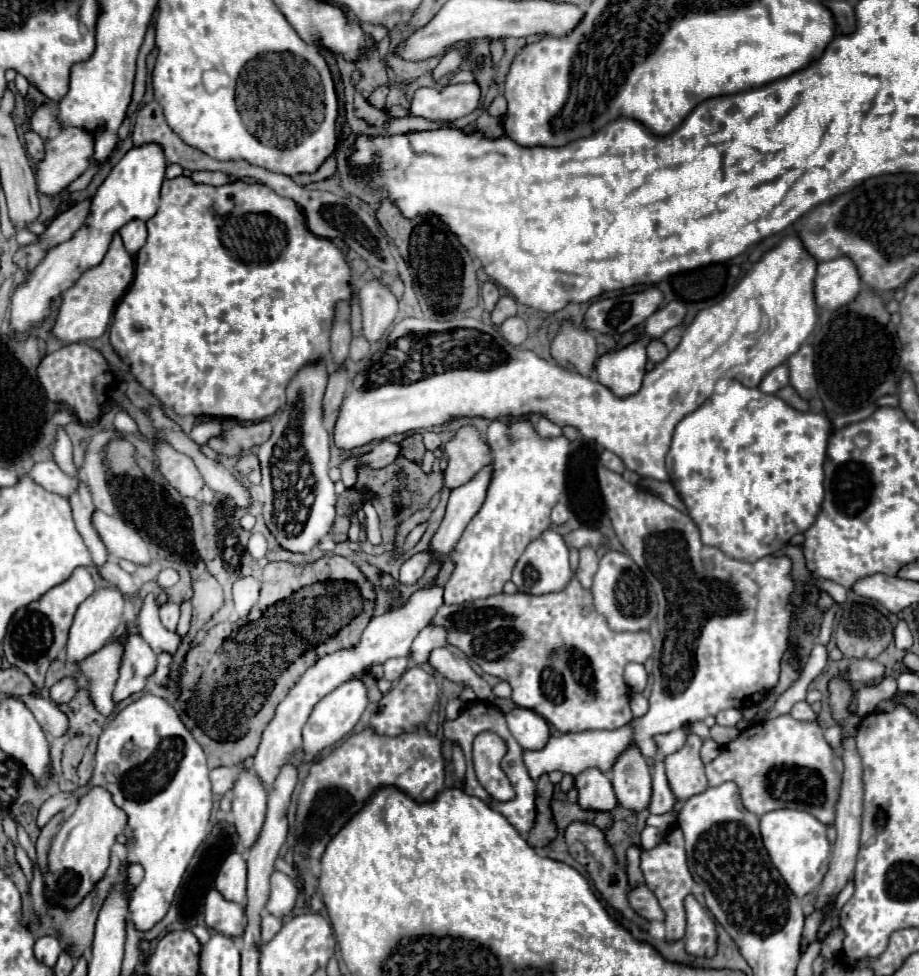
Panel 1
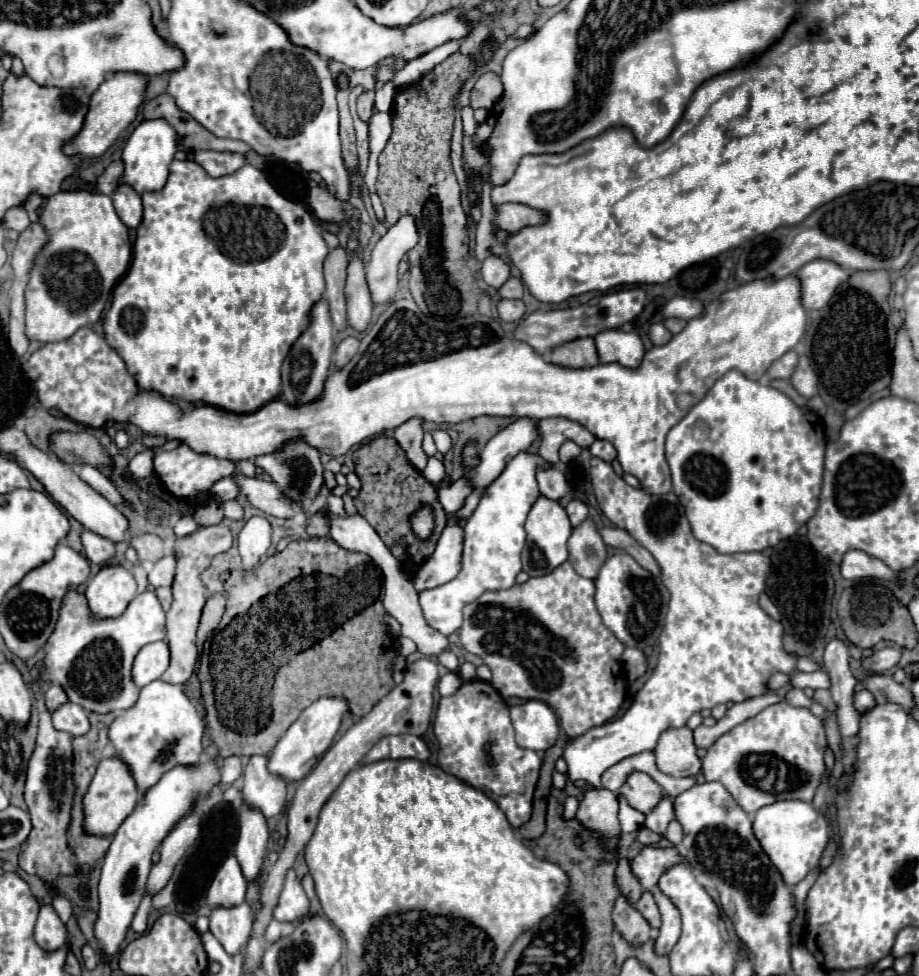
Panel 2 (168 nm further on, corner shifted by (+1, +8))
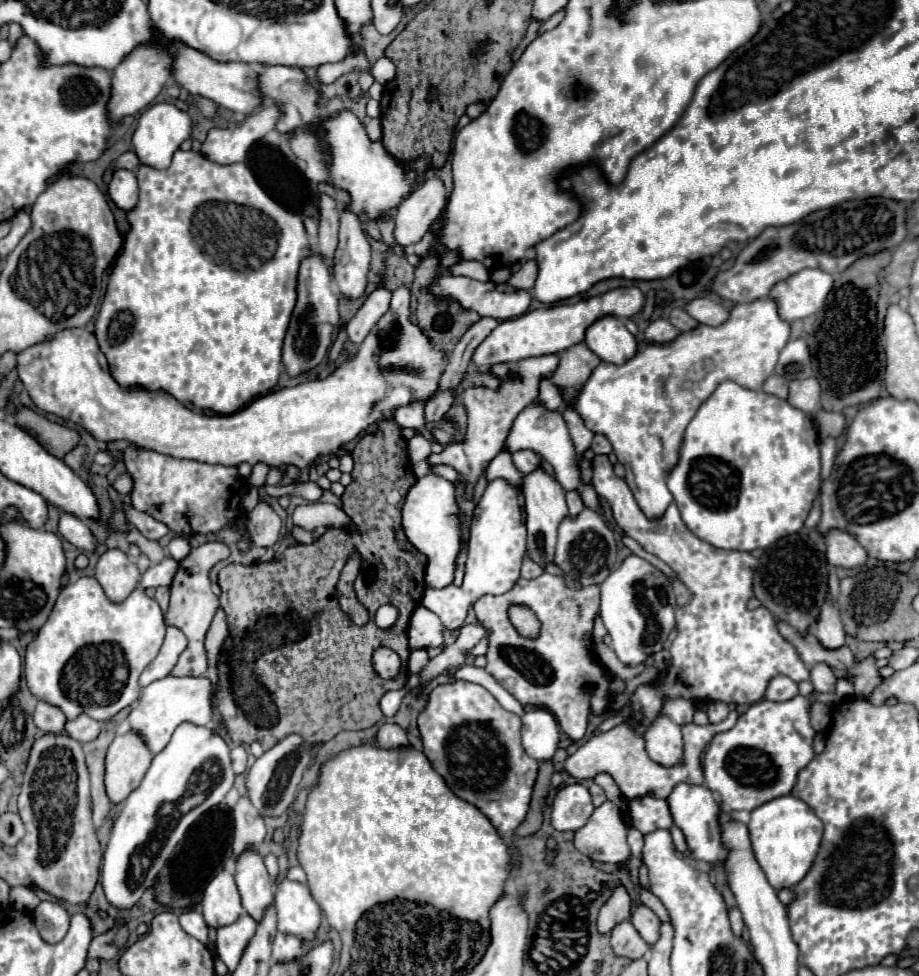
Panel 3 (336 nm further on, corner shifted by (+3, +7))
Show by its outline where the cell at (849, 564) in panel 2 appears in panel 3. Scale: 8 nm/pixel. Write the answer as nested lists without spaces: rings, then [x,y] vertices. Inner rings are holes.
[[[831,530],[825,536],[825,544],[827,544],[827,560],[829,560],[829,566],[857,568],[857,566],[863,566],[867,562],[867,552],[847,532]]]

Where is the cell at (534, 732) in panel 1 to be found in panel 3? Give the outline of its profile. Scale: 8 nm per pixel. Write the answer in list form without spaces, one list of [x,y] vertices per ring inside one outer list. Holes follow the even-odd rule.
[[[529,708],[521,716],[521,744],[523,750],[543,762],[551,760],[559,744],[559,726],[555,716],[545,708]]]

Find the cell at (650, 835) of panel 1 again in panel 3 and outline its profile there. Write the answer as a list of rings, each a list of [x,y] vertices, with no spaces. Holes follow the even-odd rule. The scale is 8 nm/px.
[[[627,824],[627,828],[629,828],[627,840],[629,840],[629,846],[631,846],[631,853],[635,854],[637,859],[642,860],[642,848],[644,845],[643,834],[637,828],[633,828],[631,824]]]

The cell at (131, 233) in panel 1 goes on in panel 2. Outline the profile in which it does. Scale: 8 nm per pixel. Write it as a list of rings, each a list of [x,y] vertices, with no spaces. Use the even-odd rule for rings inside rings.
[[[121,183],[121,185],[113,191],[113,197],[111,197],[111,199],[113,199],[113,205],[115,205],[115,211],[117,211],[119,219],[121,219],[127,227],[137,227],[137,225],[141,223],[141,219],[143,219],[141,195],[139,195],[133,187]]]

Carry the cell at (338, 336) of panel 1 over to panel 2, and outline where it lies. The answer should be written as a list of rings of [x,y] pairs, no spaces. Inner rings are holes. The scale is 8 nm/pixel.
[[[343,245],[329,251],[323,271],[325,271],[325,295],[323,297],[329,301],[335,329],[343,329],[347,325],[345,295],[343,295],[345,275],[347,275],[347,251]]]

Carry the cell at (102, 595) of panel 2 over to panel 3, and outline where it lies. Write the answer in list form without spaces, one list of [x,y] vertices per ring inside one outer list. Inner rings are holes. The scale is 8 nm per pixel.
[[[107,550],[95,566],[95,580],[115,604],[123,602],[137,588],[139,578],[141,574],[137,566],[121,550]]]

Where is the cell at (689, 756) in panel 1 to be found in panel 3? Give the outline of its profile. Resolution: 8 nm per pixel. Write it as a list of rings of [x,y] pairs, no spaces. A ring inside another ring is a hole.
[[[659,716],[651,728],[647,728],[645,746],[651,760],[661,766],[679,766],[683,764],[683,736],[681,726],[675,724],[669,716]]]

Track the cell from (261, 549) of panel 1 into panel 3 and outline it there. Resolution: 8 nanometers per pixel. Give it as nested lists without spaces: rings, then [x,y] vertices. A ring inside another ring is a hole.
[[[259,502],[247,516],[247,532],[253,546],[273,546],[279,538],[281,520],[273,508]]]

